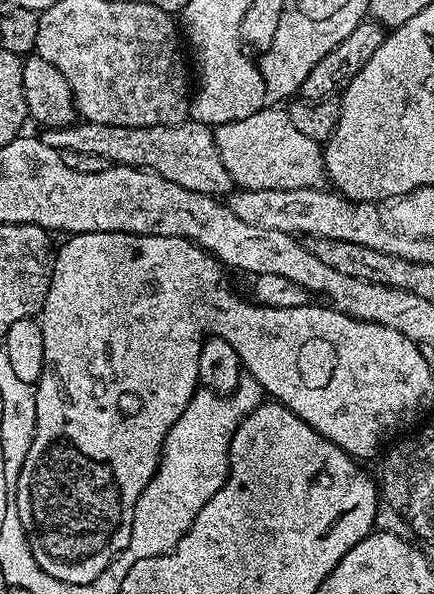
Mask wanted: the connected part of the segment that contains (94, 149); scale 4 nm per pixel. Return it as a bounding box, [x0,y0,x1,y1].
[40,119,232,197]

